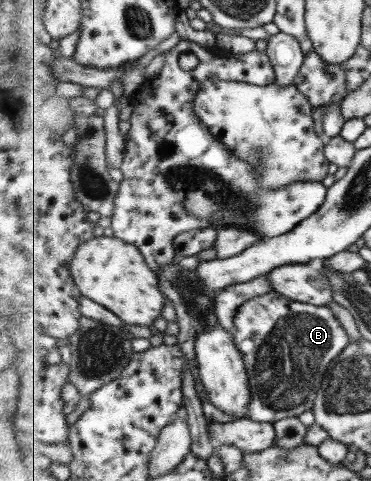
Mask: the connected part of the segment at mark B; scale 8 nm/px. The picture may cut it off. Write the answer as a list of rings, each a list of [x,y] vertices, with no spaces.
[[[270,291],[248,300],[243,306],[239,306],[235,314],[237,334],[234,334],[234,341],[242,352],[251,382],[251,405],[248,408],[248,417],[251,420],[276,423],[289,417],[301,416],[303,412],[311,410],[327,367],[350,346],[349,334],[329,306],[316,307],[295,301]]]

